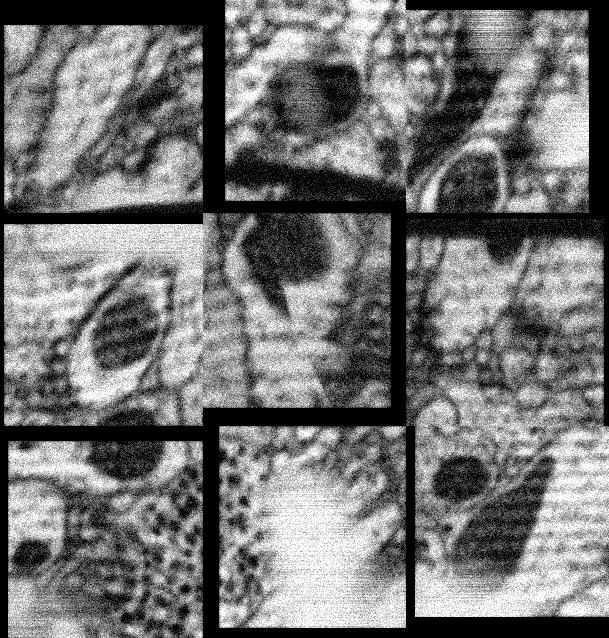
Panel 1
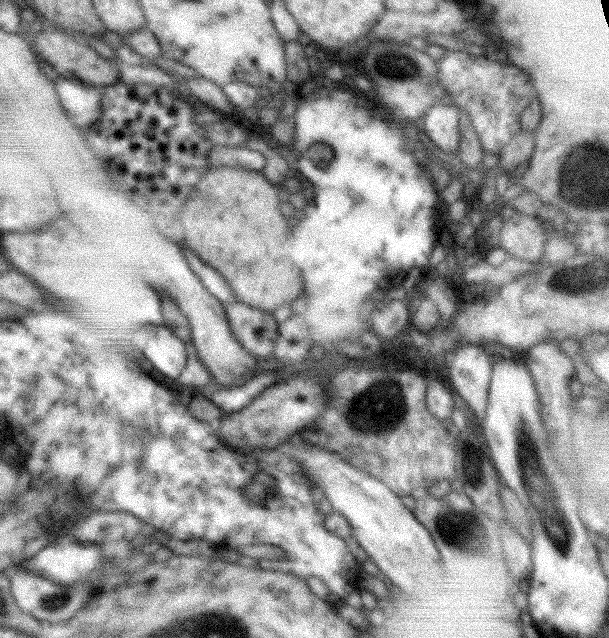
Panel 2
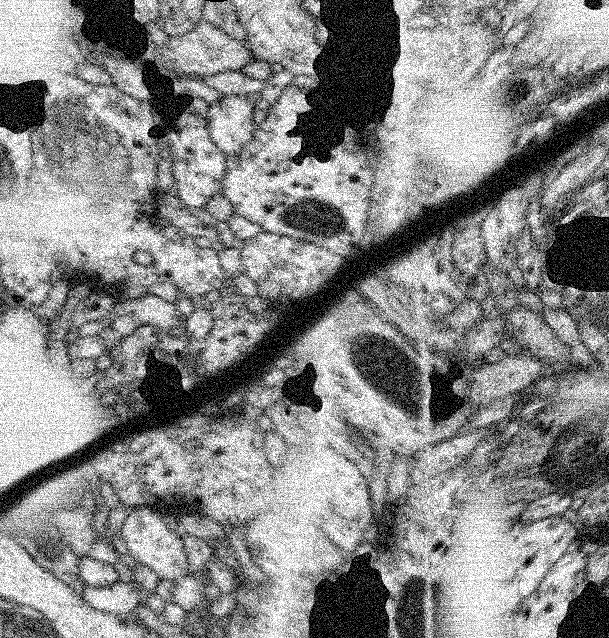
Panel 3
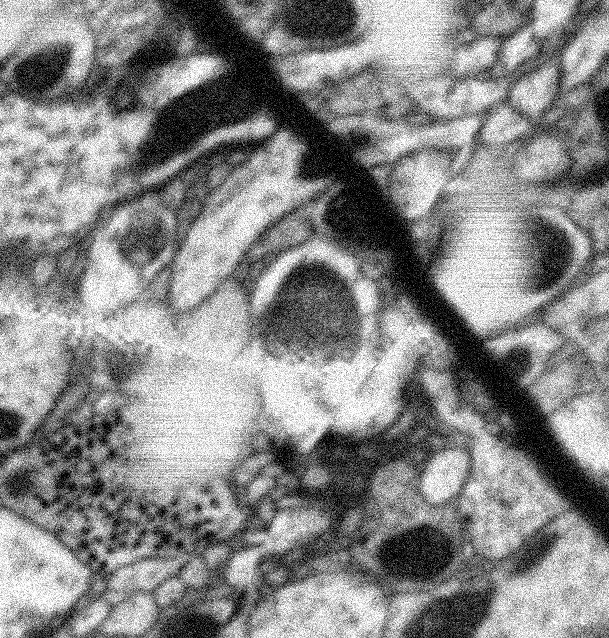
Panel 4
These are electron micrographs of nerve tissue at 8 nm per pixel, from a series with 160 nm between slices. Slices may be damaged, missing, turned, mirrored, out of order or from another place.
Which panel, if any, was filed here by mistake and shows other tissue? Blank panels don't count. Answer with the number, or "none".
3

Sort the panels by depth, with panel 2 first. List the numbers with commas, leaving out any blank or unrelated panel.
2, 4, 1

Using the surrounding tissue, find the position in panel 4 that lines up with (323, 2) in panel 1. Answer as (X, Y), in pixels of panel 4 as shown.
(381, 98)

